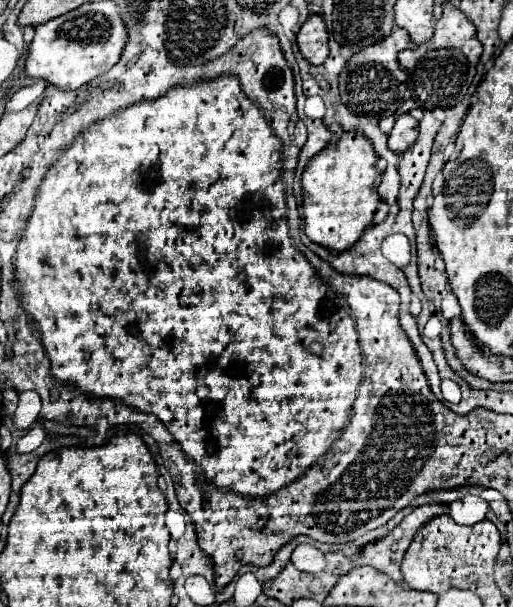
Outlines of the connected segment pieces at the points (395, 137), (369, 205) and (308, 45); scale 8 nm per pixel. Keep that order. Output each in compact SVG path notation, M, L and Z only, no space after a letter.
M402 114L388 134L388 148L396 154L406 152L418 136L418 122L410 114Z
M346 132L338 144L326 146L314 156L302 176L304 188L304 232L314 242L332 252L350 250L364 230L372 224L378 196L380 172L376 168L376 154L368 138Z
M312 14L302 24L302 28L298 32L298 48L310 64L314 64L314 66L324 64L324 60L330 54L330 48L328 48L328 30L320 16Z

